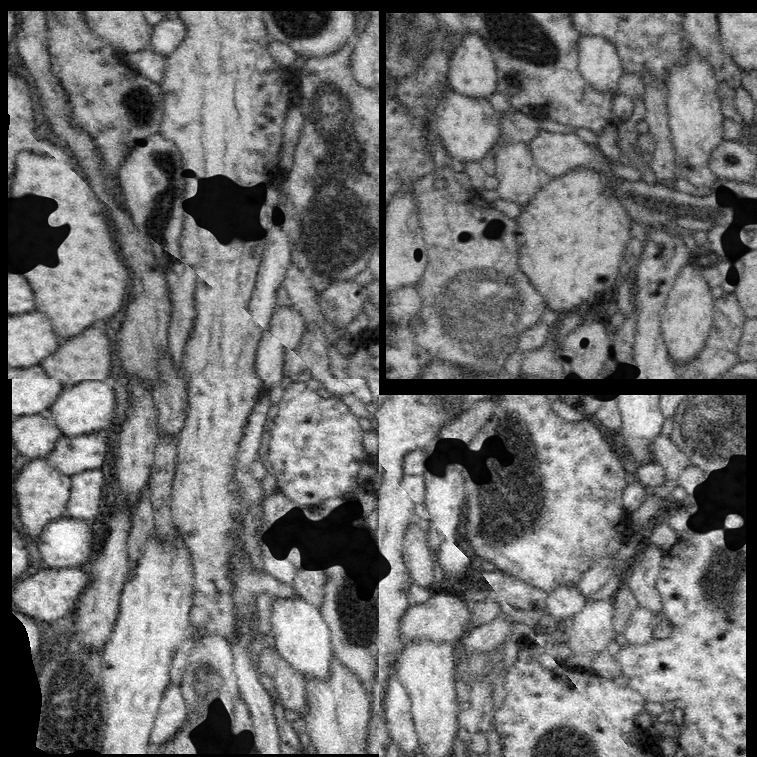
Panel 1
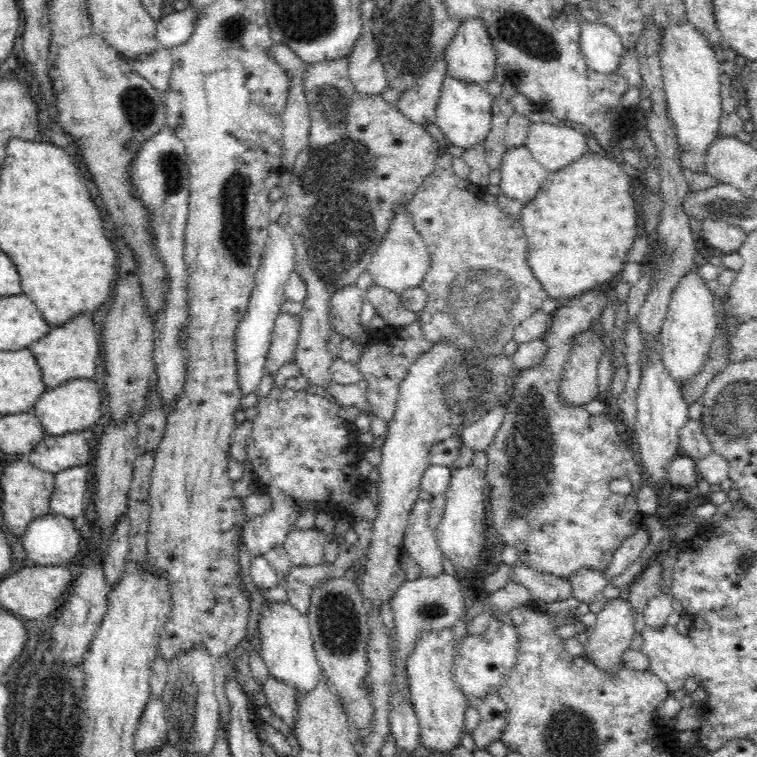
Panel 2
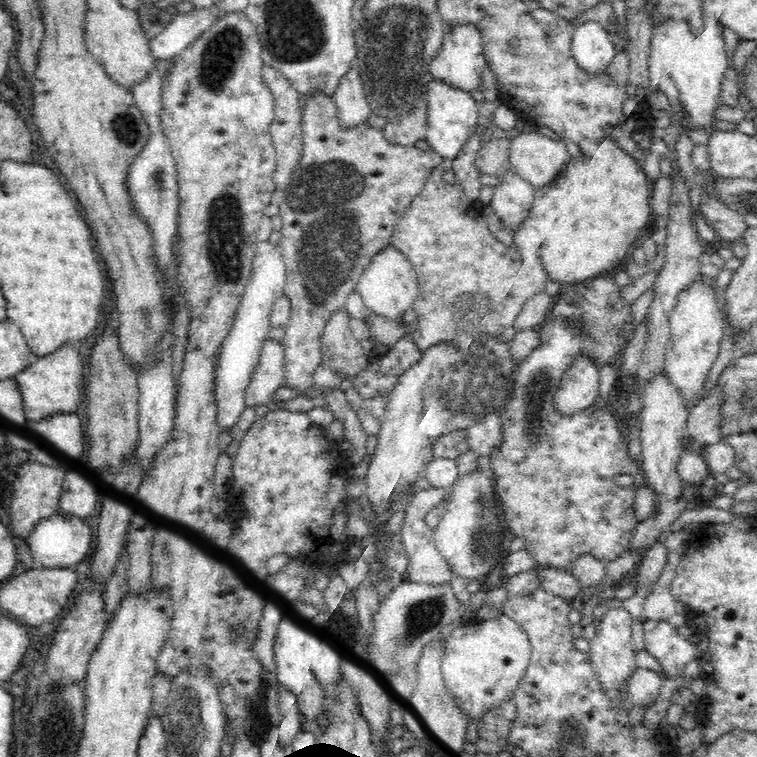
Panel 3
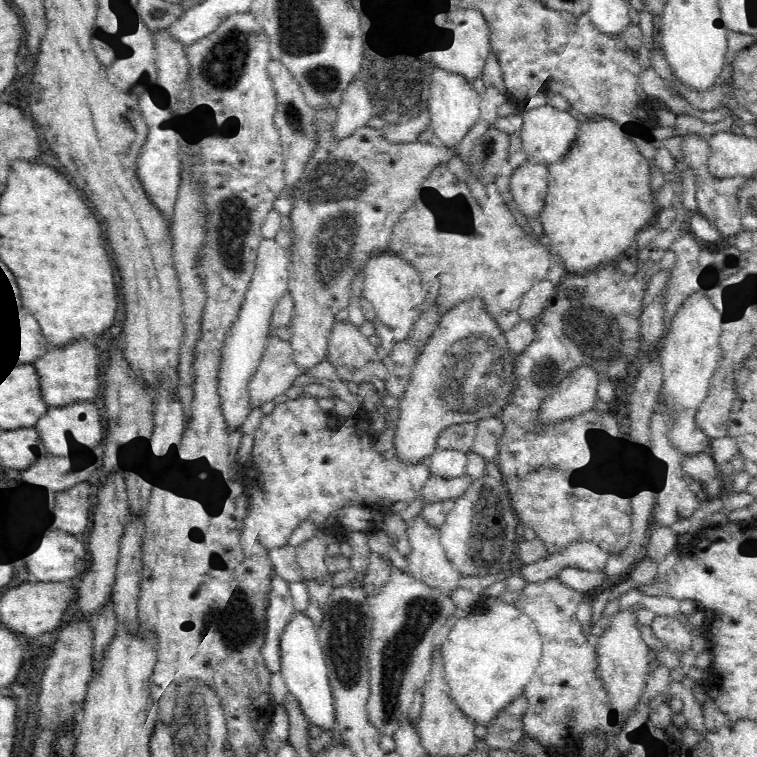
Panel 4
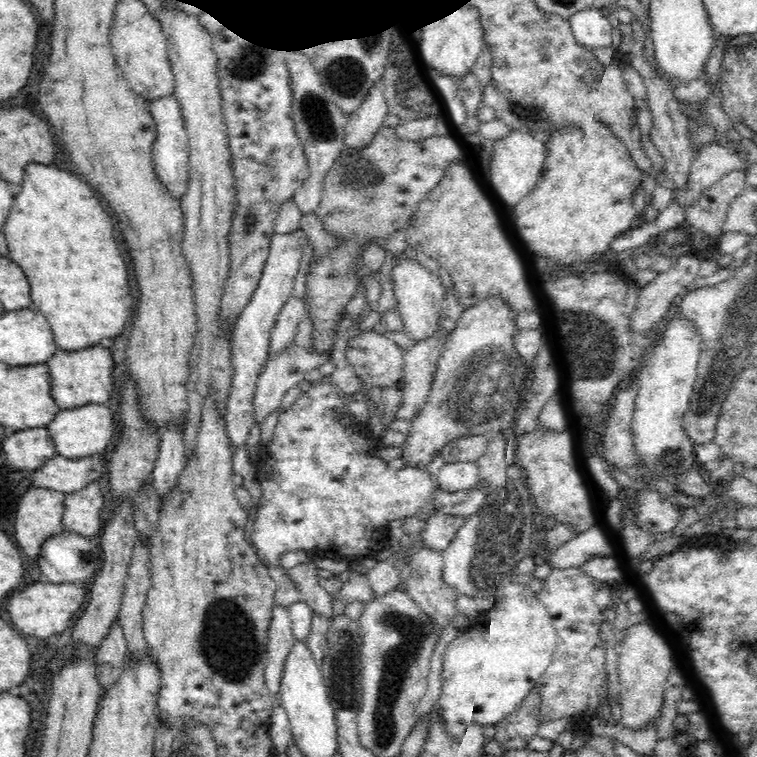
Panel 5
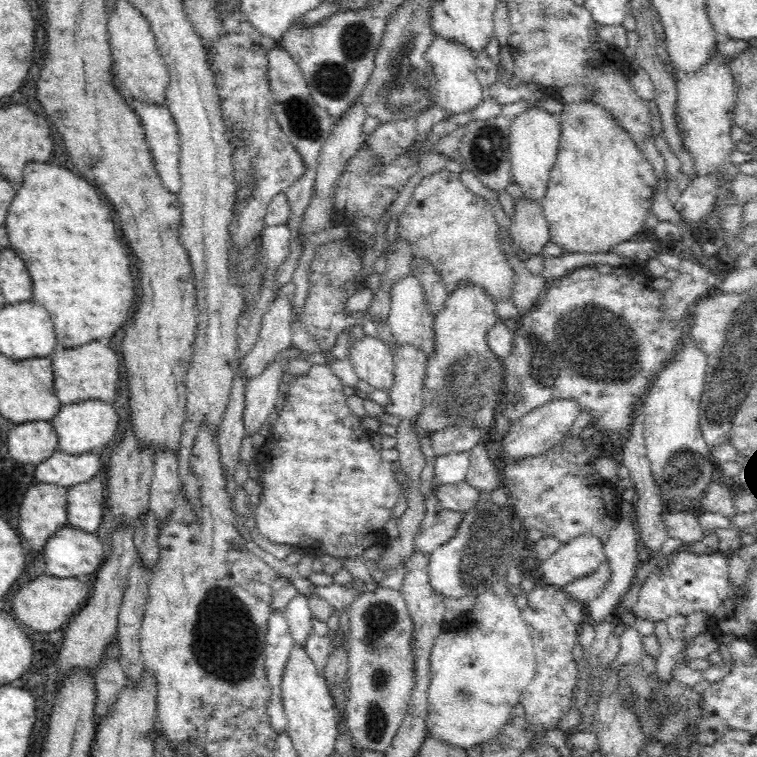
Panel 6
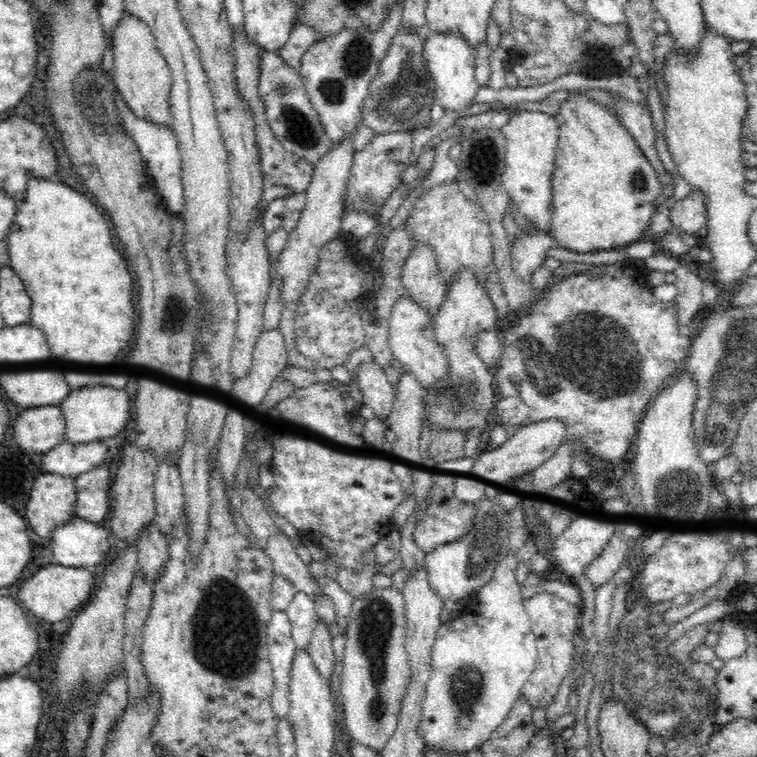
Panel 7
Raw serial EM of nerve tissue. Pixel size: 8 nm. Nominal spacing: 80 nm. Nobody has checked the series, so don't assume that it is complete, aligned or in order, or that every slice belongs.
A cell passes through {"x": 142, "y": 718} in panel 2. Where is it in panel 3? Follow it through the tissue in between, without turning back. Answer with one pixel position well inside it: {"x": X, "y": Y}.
{"x": 152, "y": 749}

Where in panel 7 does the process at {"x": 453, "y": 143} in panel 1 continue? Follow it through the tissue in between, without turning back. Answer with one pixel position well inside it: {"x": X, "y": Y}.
{"x": 451, "y": 62}

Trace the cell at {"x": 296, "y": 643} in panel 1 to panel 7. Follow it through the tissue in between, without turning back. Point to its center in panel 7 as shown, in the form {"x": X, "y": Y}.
{"x": 311, "y": 702}

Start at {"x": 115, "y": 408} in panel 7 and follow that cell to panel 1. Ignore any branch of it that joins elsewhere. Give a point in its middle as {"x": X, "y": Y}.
{"x": 88, "y": 407}

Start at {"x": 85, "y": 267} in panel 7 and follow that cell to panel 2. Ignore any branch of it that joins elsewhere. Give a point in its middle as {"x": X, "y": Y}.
{"x": 42, "y": 218}

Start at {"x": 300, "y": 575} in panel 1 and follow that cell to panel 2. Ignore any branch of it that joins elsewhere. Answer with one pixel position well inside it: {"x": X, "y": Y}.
{"x": 300, "y": 581}

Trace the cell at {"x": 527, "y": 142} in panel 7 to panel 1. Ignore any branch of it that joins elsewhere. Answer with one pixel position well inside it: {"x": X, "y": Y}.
{"x": 556, "y": 155}

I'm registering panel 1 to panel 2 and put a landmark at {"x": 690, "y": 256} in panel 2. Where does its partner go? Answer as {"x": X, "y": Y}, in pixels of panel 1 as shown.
{"x": 689, "y": 261}

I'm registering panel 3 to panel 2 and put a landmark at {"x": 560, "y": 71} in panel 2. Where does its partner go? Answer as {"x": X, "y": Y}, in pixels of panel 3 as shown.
{"x": 550, "y": 86}

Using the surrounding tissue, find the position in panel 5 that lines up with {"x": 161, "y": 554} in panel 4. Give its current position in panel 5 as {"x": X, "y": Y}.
{"x": 169, "y": 552}

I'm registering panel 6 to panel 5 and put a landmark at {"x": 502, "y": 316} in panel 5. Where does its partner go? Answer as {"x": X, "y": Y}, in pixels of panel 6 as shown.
{"x": 481, "y": 316}

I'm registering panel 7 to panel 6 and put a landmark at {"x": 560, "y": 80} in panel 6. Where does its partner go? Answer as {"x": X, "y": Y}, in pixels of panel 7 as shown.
{"x": 559, "y": 85}

